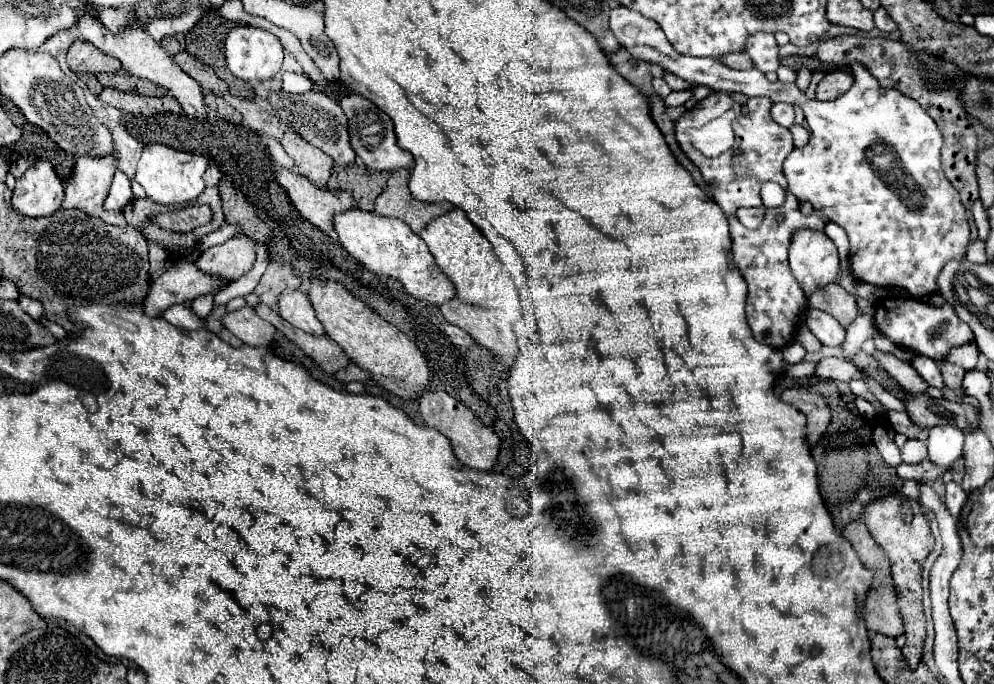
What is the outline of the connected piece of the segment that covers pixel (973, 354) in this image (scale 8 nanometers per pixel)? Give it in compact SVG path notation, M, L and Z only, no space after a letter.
M970 341L968 345L960 345L952 353L948 353L948 361L964 367L966 371L970 371L978 363L978 347L974 345L974 341Z

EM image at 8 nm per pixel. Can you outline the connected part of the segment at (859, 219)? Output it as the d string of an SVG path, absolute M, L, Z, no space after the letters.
M852 63L852 73L856 81L842 97L828 103L806 97L806 103L800 105L810 125L810 141L784 161L788 189L848 233L848 259L857 280L904 289L916 299L934 295L942 267L948 261L962 261L970 245L966 209L940 167L942 133L914 99L898 89L880 87L864 65Z

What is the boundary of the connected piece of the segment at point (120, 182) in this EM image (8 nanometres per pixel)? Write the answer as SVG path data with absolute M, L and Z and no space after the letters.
M118 171L116 175L114 175L114 181L112 181L112 187L110 187L110 195L108 195L108 207L112 209L112 211L120 211L126 203L130 203L134 199L134 195L132 195L132 183L128 181L128 177L122 173L122 171Z

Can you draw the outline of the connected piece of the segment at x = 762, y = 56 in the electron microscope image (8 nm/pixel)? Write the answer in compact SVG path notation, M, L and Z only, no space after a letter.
M760 33L748 41L748 55L764 74L775 72L780 67L779 46L770 33Z

